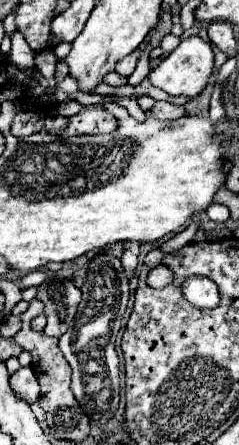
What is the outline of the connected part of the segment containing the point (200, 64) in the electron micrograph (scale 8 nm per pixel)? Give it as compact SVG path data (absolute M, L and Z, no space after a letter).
M188 37L188 39L182 39L182 43L156 69L152 69L148 77L154 87L160 87L162 91L166 91L172 97L182 95L182 97L194 99L210 83L212 69L214 69L214 51L212 51L210 43L202 41L200 37Z

